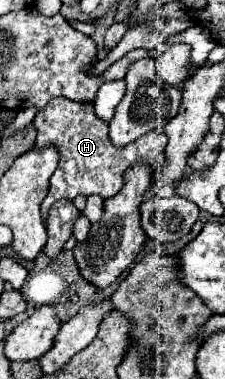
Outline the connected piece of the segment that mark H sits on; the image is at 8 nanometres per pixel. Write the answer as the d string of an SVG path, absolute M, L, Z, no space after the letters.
M55 97L45 109L39 109L33 125L37 129L35 147L57 147L59 151L59 167L51 175L51 185L45 201L41 203L41 217L47 219L47 211L59 199L75 199L77 195L101 195L103 199L115 197L125 181L125 171L131 165L151 165L151 169L159 169L163 163L163 153L167 145L167 137L163 129L153 129L145 133L131 145L123 149L115 147L109 141L109 125L101 117L95 115L93 103L77 103L71 99Z

